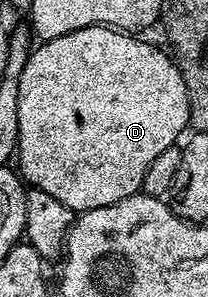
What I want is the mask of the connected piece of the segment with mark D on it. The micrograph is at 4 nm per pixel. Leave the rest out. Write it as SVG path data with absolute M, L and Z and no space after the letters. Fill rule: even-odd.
M89 26L80 28L76 32L68 32L68 36L56 36L47 42L39 41L31 49L28 60L24 64L24 72L20 72L18 85L18 149L16 151L16 163L18 162L16 170L27 187L48 192L52 200L60 200L60 204L75 212L104 208L108 204L116 204L128 196L139 193L152 160L156 160L160 152L175 145L183 137L182 129L190 126L190 113L188 112L188 92L184 88L178 63L166 50L167 55L164 51L157 50L152 43L141 42L138 38L141 37L130 32L112 30L109 26Z

